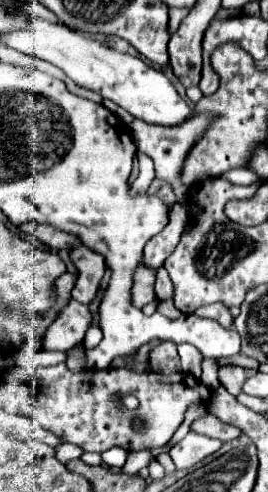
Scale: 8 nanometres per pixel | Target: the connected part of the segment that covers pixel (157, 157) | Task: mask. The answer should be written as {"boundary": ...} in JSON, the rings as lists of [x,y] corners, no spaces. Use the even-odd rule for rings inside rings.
{"boundary":[[[201,113],[201,115],[185,121],[179,127],[159,127],[159,125],[149,125],[149,123],[135,119],[129,125],[129,133],[133,137],[133,143],[137,145],[137,151],[145,153],[153,159],[157,177],[165,179],[165,175],[179,175],[179,171],[183,171],[183,159],[187,159],[187,151],[191,151],[191,147],[203,137],[203,131],[207,131],[207,127],[211,125],[211,119],[215,119],[215,115]]]}

